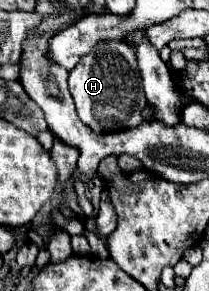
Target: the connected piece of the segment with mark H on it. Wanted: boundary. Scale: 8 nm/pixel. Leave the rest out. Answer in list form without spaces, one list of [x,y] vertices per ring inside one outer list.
[[[103,41],[97,45],[97,51],[91,51],[87,57],[83,57],[75,69],[69,71],[69,89],[77,107],[77,115],[93,133],[117,133],[123,129],[133,129],[143,123],[141,111],[145,109],[147,101],[143,97],[143,85],[141,85],[141,73],[135,59],[133,49],[123,41]]]

